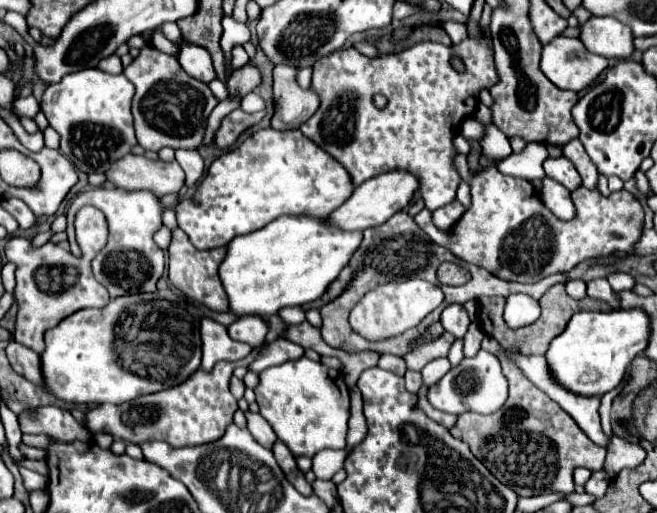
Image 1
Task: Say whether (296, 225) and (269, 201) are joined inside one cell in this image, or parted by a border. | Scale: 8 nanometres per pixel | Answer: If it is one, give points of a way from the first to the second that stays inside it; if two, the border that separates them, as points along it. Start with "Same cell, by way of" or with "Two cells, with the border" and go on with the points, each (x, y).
Two cells, with the border (227, 246), (233, 238), (260, 230), (273, 220), (287, 214), (308, 214), (309, 216), (327, 217)

